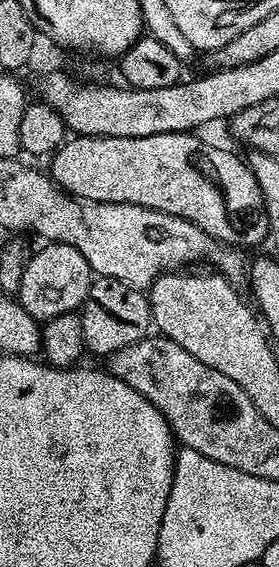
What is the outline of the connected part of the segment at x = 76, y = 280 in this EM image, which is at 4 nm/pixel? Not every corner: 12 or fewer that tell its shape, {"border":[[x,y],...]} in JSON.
{"border":[[64,242],[32,253],[20,304],[37,320],[78,311],[93,272]]}

